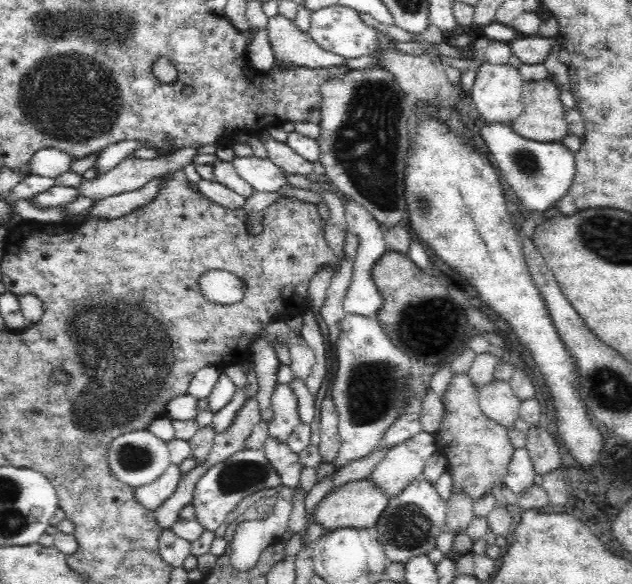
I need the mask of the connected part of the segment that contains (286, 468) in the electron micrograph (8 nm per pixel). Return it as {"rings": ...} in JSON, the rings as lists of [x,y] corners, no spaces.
{"rings":[[[269,437],[262,448],[267,461],[275,467],[281,478],[281,485],[290,489],[298,488],[302,468],[298,455],[294,454],[287,444],[273,441]]]}

